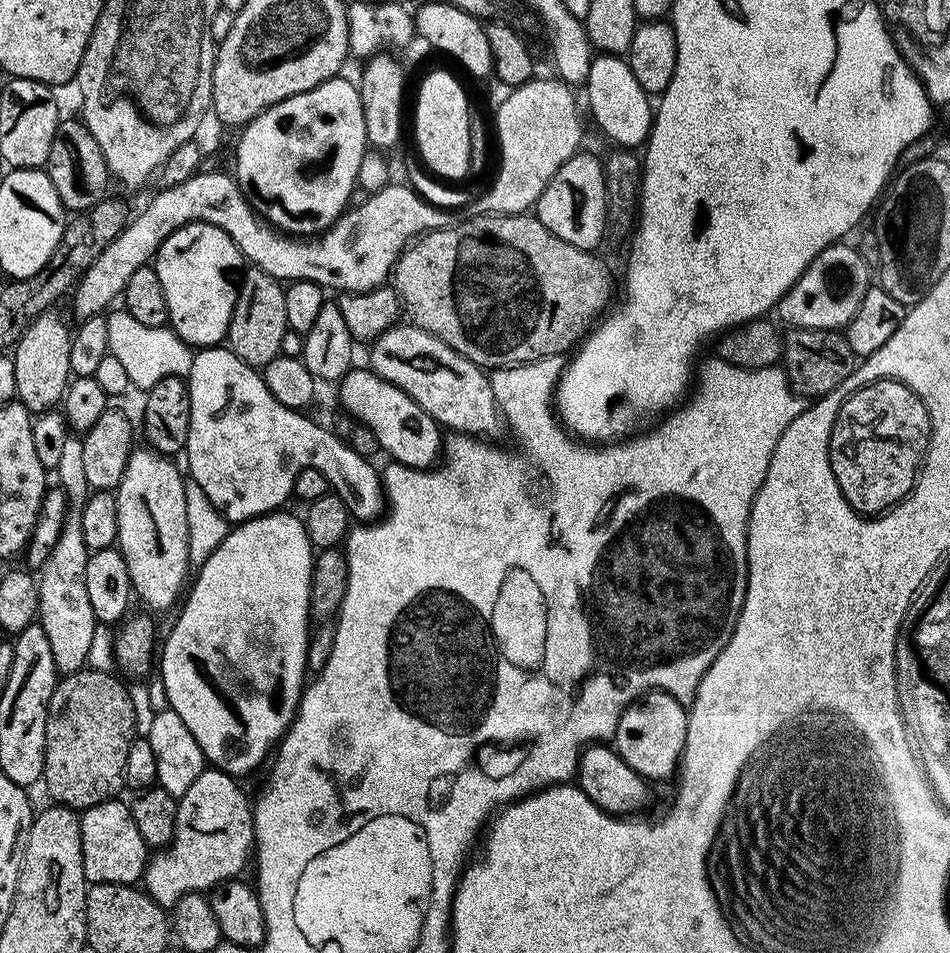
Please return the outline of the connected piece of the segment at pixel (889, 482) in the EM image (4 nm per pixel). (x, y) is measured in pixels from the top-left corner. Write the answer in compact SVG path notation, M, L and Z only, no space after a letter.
M875 380L849 397L836 416L828 447L830 468L849 506L865 518L875 518L895 508L915 488L931 437L932 423L926 406L901 380Z

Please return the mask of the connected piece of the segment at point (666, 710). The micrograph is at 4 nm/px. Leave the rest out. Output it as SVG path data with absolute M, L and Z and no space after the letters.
M647 692L628 705L620 716L614 747L626 766L643 776L645 781L664 780L667 776L672 778L677 775L684 754L687 729L688 708L681 701L665 692Z

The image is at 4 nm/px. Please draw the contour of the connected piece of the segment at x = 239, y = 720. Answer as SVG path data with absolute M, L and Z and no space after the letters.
M277 510L269 514L251 518L239 523L234 529L227 531L224 540L215 548L213 553L204 560L198 568L199 574L188 594L188 598L165 642L163 639L160 651L162 660L158 662L158 672L162 676L164 694L169 702L169 709L186 722L190 734L194 734L194 742L202 750L205 761L213 769L225 772L228 776L242 778L248 776L264 759L269 759L270 753L279 745L283 735L288 730L298 711L300 699L303 695L306 679L306 660L308 658L308 624L311 621L309 610L310 578L312 577L312 563L315 560L314 549L306 534L303 521Z

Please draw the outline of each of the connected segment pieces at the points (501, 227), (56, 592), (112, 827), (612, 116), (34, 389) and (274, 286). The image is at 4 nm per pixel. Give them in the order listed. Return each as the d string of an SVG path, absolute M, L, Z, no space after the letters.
M535 214L473 216L461 219L448 228L425 232L412 240L397 259L394 269L394 287L400 296L403 315L415 327L442 338L446 346L470 358L470 362L474 362L480 369L503 370L516 365L530 364L534 360L544 360L547 356L564 356L571 353L588 335L593 325L609 311L613 303L612 272L596 256L598 255L595 251L579 249L578 246L572 246L570 242L564 242L562 238L558 238L539 221Z
M70 434L63 445L63 455L55 468L55 477L59 488L65 494L69 505L74 507L66 513L61 534L51 554L40 567L37 579L39 592L38 623L50 643L55 666L61 675L78 672L87 665L95 628L98 625L93 614L90 598L87 597L85 566L90 555L82 536L81 509L90 495L85 471L83 469L83 439Z
M117 798L114 800L107 800L102 802L98 806L93 808L83 809L82 815L80 817L81 822L81 838L82 838L82 866L85 867L85 878L89 885L100 884L100 883L116 883L116 884L126 884L126 885L139 885L141 883L143 874L145 872L145 867L150 859L150 849L146 841L142 838L142 834L138 834L138 826L134 826L134 818L132 817L132 809L127 803L123 804L123 799Z
M597 55L590 66L586 91L588 108L596 124L613 140L613 145L636 146L632 144L643 145L647 141L654 108L648 93L642 90L642 86L638 86L638 78L634 78L624 56Z
M43 312L37 320L29 324L14 345L14 386L16 400L31 414L51 412L64 399L64 392L73 379L70 370L70 346L73 329L56 313Z
M249 267L239 277L226 344L242 362L257 370L264 369L275 356L280 355L282 338L290 331L286 322L284 290L285 285L281 281L258 267Z

